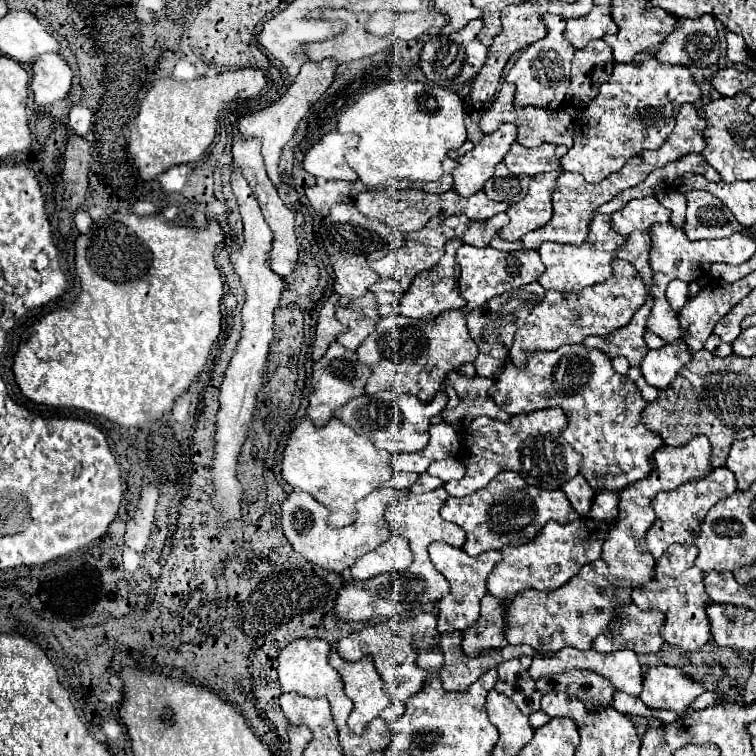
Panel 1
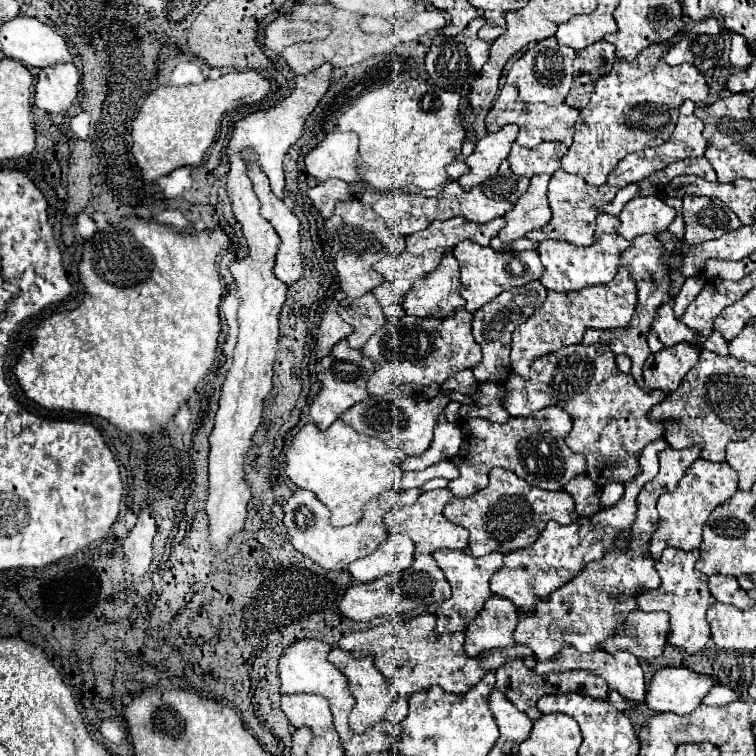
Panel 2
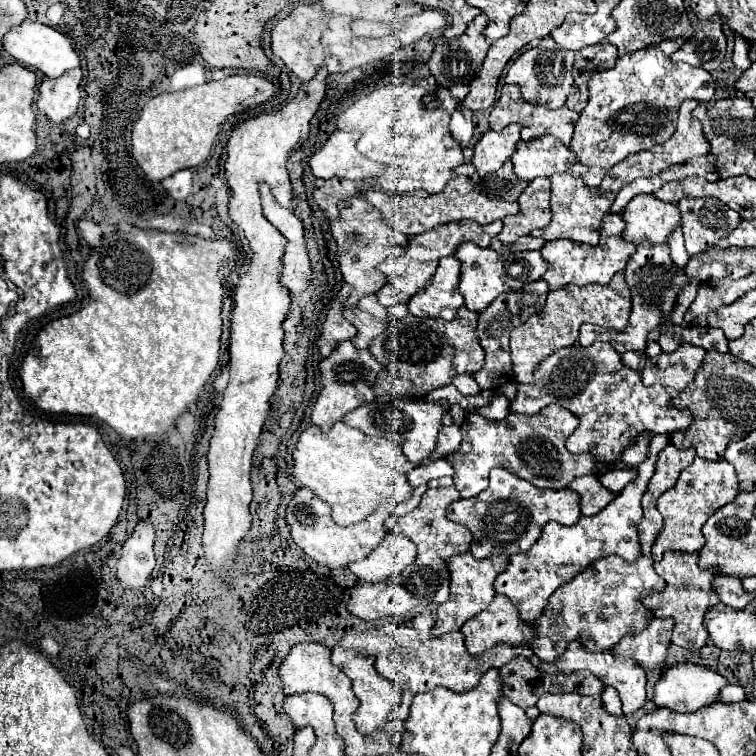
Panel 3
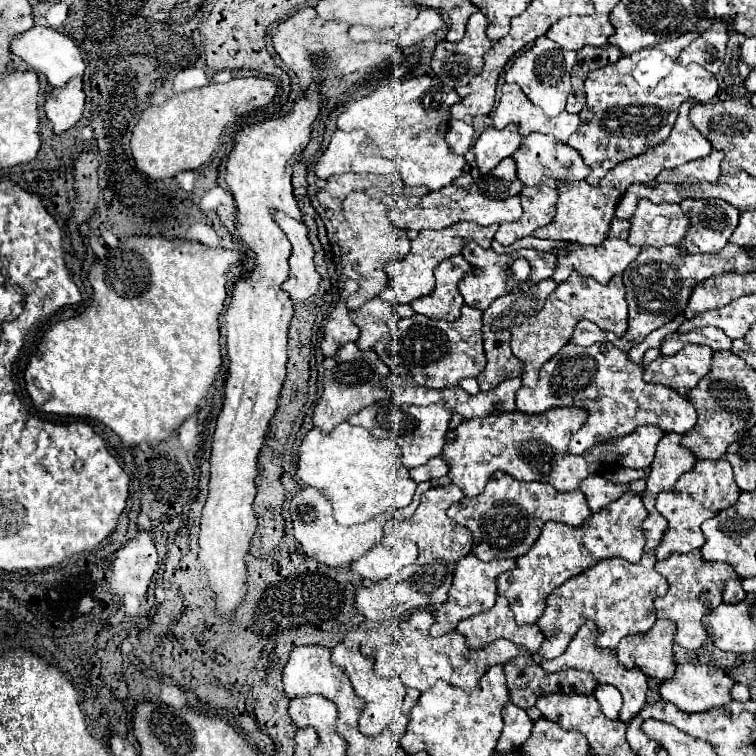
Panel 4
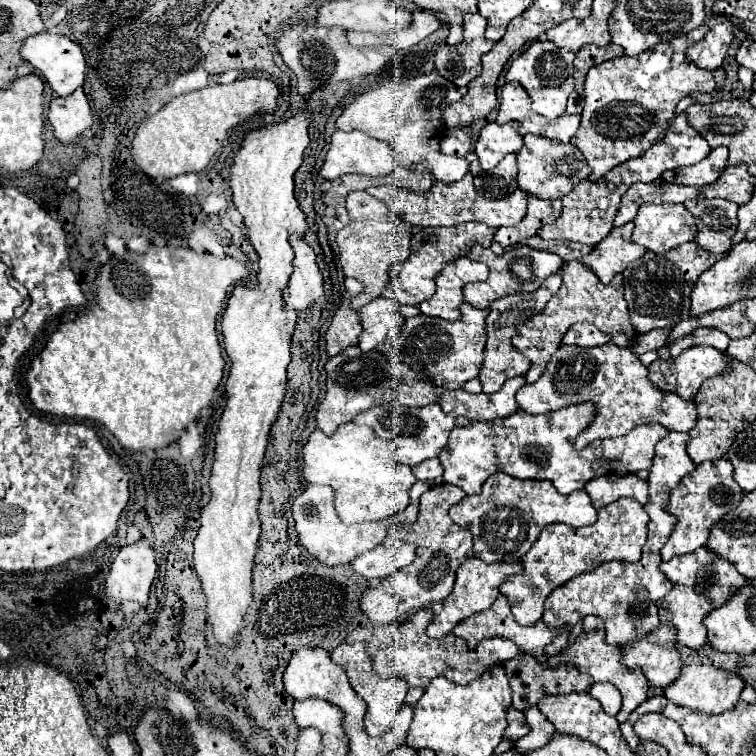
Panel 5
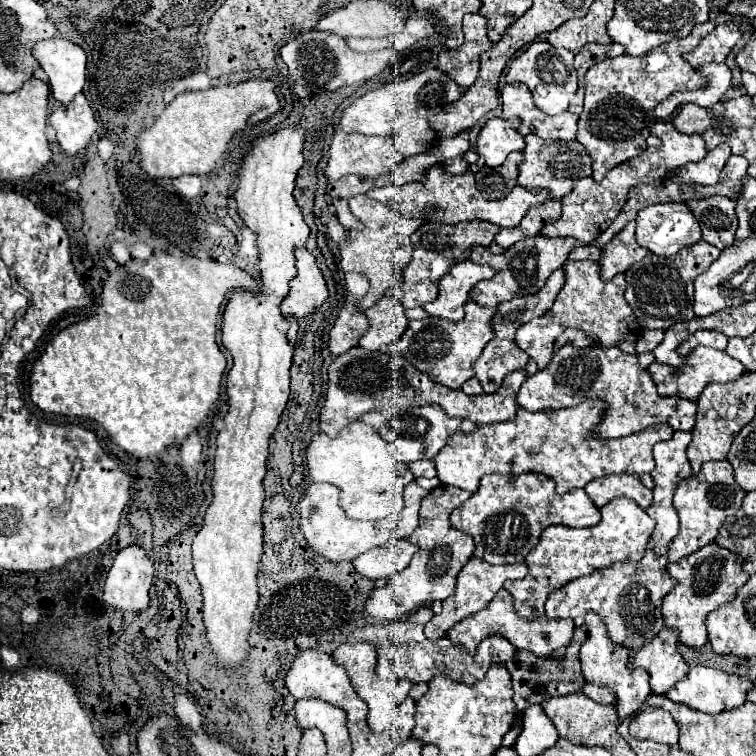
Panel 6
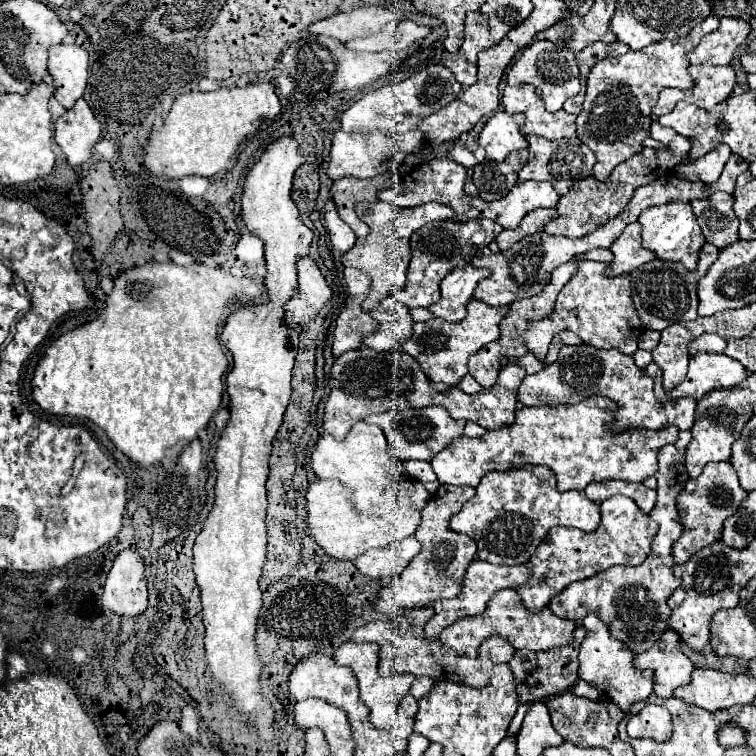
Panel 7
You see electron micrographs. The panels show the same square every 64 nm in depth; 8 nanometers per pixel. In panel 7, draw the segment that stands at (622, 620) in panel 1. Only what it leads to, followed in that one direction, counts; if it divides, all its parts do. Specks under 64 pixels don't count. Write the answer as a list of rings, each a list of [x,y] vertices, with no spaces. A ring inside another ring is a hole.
[[[674,630],[664,632],[660,642],[656,642],[648,652],[636,654],[634,666],[654,672],[654,692],[660,698],[670,698],[676,688],[686,686],[696,670],[690,658],[680,650],[680,636]]]

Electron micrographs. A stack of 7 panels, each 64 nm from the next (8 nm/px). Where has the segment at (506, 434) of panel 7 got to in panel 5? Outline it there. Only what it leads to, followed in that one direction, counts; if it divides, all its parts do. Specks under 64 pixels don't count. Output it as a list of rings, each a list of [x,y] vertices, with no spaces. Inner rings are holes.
[[[582,402],[548,414],[534,416],[518,410],[504,420],[472,422],[466,428],[454,428],[448,444],[438,456],[444,468],[442,478],[446,484],[454,484],[466,494],[478,494],[488,476],[504,472],[514,478],[550,480],[560,494],[570,494],[574,490],[582,490],[586,482],[598,476],[650,470],[655,445],[668,434],[662,424],[638,426],[622,438],[590,442],[586,448],[576,450],[576,436],[594,422],[594,416],[594,404]]]

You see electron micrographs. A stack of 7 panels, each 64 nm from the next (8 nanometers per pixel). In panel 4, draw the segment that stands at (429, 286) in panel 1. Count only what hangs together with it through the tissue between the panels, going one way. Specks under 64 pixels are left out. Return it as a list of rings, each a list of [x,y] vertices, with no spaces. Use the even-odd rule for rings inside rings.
[[[452,256],[444,260],[438,268],[438,284],[430,296],[414,300],[410,306],[416,314],[424,314],[428,318],[444,318],[456,320],[460,318],[460,308],[464,304],[458,284],[464,276],[474,274],[476,268],[464,260],[464,256]]]

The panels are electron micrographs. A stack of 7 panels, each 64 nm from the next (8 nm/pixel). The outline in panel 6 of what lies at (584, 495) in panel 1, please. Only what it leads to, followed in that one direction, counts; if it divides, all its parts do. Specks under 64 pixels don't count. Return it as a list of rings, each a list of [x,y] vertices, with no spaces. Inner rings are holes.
[[[604,476],[586,484],[584,490],[598,508],[602,508],[616,496],[632,498],[642,510],[652,504],[652,490],[644,488],[636,476]]]

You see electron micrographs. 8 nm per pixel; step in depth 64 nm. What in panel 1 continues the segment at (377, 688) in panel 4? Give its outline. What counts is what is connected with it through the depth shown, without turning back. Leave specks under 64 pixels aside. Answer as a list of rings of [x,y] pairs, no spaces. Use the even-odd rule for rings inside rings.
[[[332,650],[328,660],[332,668],[340,672],[344,680],[344,692],[354,702],[348,726],[354,734],[362,734],[364,728],[390,704],[388,690],[384,688],[384,682],[374,668],[372,656],[364,656],[358,662],[348,662],[340,658],[336,650]]]

